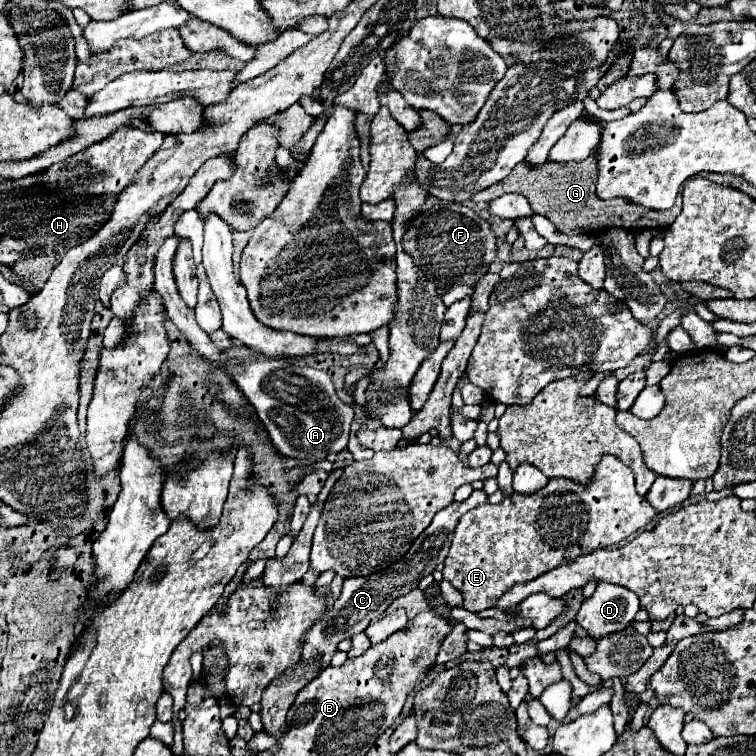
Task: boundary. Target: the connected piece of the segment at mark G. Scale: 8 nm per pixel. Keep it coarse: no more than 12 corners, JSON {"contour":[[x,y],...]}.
{"contour":[[596,158],[520,162],[474,194],[520,192],[558,232],[670,228],[682,210],[596,196]]}

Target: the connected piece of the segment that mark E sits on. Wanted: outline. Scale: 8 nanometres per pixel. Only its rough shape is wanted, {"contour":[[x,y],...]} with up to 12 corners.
{"contour":[[604,456],[466,512],[442,574],[464,608],[496,606],[654,510]]}

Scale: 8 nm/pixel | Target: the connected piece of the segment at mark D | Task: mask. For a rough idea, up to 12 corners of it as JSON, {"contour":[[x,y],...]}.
{"contour":[[598,582],[576,622],[592,640],[628,628],[632,590]]}

